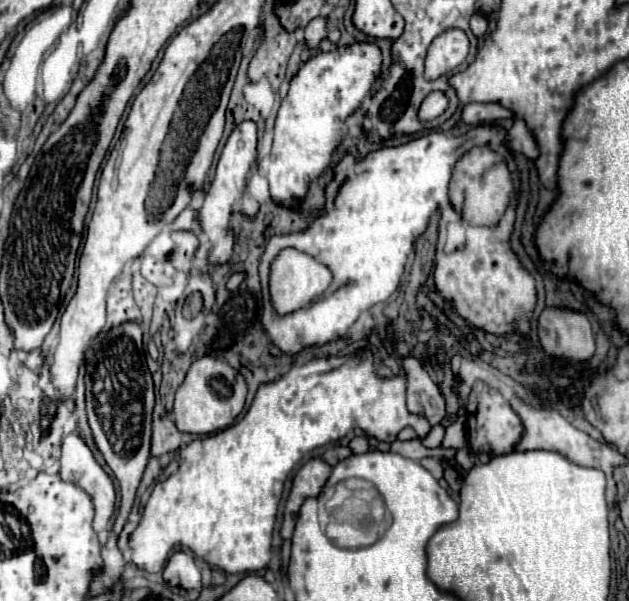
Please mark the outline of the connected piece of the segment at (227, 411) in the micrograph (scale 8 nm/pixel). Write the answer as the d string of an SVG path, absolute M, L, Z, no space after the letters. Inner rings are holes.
M209 355L199 357L189 367L185 381L181 383L181 387L175 393L175 407L173 407L175 425L179 431L185 431L185 433L221 431L221 429L229 427L235 421L235 417L241 413L241 409L245 405L245 395L247 395L247 385L237 383L235 369L227 361L211 359ZM209 381L213 381L211 391L209 391ZM209 403L213 403L213 405L209 405Z

